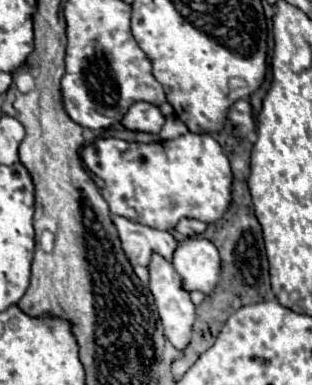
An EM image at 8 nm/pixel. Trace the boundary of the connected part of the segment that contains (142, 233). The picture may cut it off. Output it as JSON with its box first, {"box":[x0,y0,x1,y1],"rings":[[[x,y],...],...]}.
{"box":[114,216,178,266],"rings":[[[114,216],[114,224],[118,228],[122,248],[132,266],[136,264],[148,266],[152,254],[160,254],[162,258],[172,262],[172,254],[178,248],[178,240],[174,238],[174,234],[130,222],[122,216]]]}

